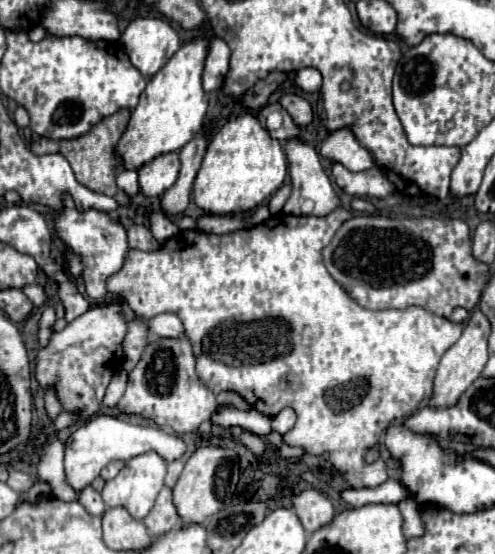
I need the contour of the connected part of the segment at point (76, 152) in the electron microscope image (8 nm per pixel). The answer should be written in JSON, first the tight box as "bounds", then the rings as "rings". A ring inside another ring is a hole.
{"bounds":[32,110,130,204],"rings":[[[118,110],[116,114],[110,114],[108,118],[104,118],[104,122],[96,124],[88,134],[84,134],[80,138],[72,138],[68,142],[48,142],[48,138],[38,138],[38,140],[32,142],[32,152],[34,154],[50,154],[50,152],[62,154],[70,162],[74,176],[82,186],[86,186],[94,192],[112,196],[112,198],[118,200],[118,204],[128,204],[130,198],[124,194],[124,190],[120,190],[116,186],[118,160],[116,160],[116,154],[114,154],[114,148],[116,148],[120,136],[122,136],[122,132],[126,130],[128,118],[130,118],[130,110]]]}

